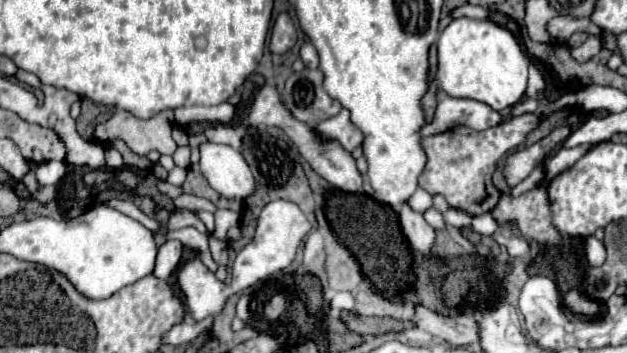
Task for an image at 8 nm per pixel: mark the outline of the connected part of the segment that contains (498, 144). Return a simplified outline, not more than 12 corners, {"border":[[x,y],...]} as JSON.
{"border":[[536,115],[424,137],[418,183],[468,215],[492,211],[496,161]]}

